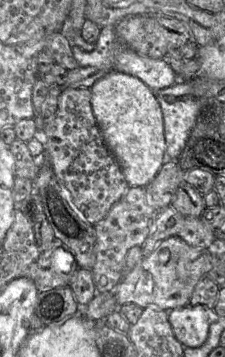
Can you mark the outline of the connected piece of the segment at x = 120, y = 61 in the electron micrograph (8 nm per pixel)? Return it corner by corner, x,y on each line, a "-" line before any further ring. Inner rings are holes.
107,26
101,28
100,35
96,41
95,49
86,52
78,46
72,47
72,54
79,67
98,67
101,69
116,70
139,78
153,91
168,88
177,82
178,76
165,59
153,59
143,57
120,43
115,27

